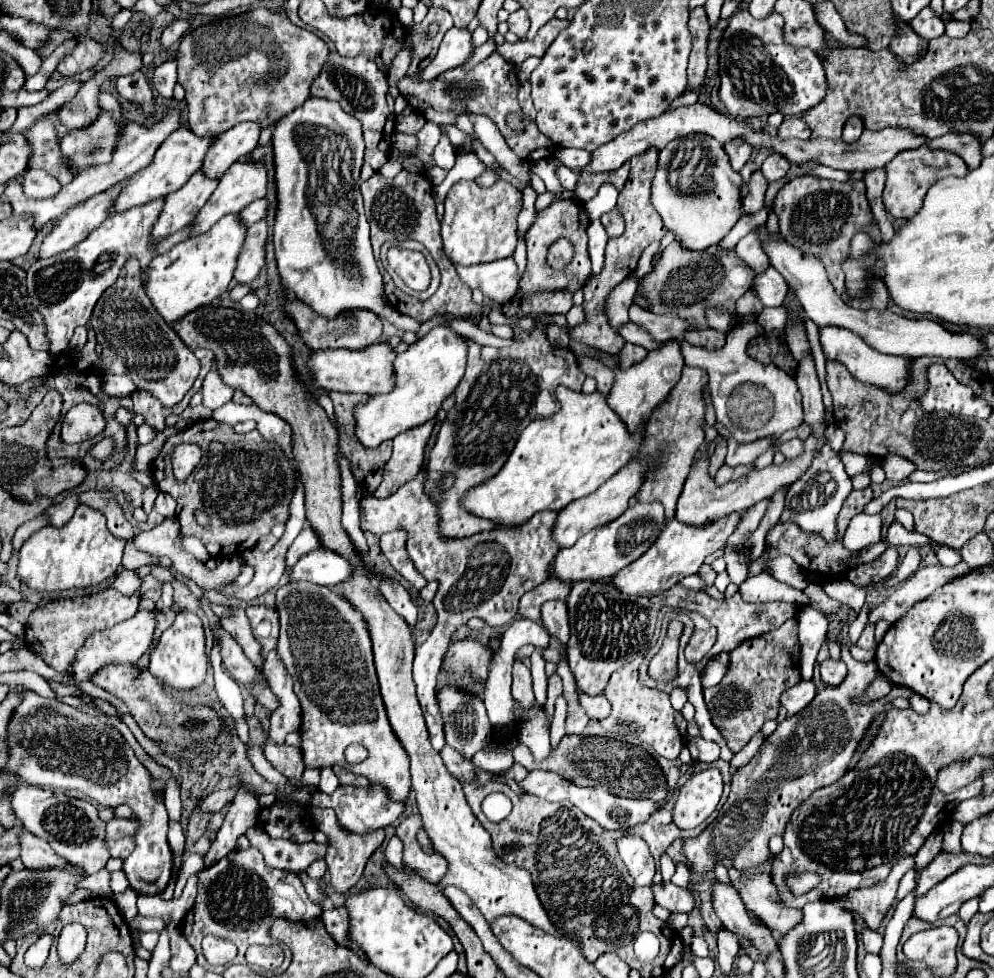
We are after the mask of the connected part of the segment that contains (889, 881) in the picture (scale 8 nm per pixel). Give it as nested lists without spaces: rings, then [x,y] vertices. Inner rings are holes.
[[[906,854],[900,862],[894,864],[890,876],[884,880],[886,886],[874,886],[874,888],[865,888],[850,890],[850,894],[846,894],[842,898],[844,906],[852,912],[858,912],[860,916],[864,916],[866,924],[872,928],[872,930],[878,930],[880,924],[882,924],[882,918],[884,914],[888,912],[890,904],[894,902],[896,898],[896,888],[898,888],[898,882],[900,878],[910,870],[914,868],[914,856],[912,854]]]

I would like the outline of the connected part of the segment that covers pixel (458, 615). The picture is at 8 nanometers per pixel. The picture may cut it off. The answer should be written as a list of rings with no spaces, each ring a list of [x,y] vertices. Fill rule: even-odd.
[[[420,470],[412,480],[404,482],[398,492],[388,498],[362,498],[360,506],[366,512],[366,522],[362,522],[360,528],[376,536],[392,530],[406,530],[406,550],[410,560],[428,582],[436,580],[440,584],[432,600],[438,612],[438,624],[432,630],[430,638],[416,648],[414,658],[418,702],[424,712],[430,744],[436,752],[440,752],[444,748],[444,732],[436,702],[436,676],[440,672],[450,634],[474,616],[486,620],[486,624],[492,628],[510,624],[514,620],[514,614],[518,612],[520,596],[548,580],[550,562],[560,546],[554,540],[554,524],[558,518],[558,512],[554,510],[538,512],[522,526],[492,528],[466,538],[444,538],[440,536],[438,502],[424,490],[426,482],[428,470]]]

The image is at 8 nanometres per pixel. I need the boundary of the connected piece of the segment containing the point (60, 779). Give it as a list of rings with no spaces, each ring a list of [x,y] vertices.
[[[14,686],[14,690],[22,692],[22,702],[14,708],[8,728],[6,728],[6,744],[8,744],[8,762],[4,766],[4,772],[20,776],[28,784],[38,786],[50,786],[62,792],[82,792],[86,798],[98,802],[100,806],[118,806],[128,804],[132,812],[138,816],[138,820],[146,822],[146,840],[136,840],[134,852],[124,860],[124,872],[128,876],[128,882],[132,890],[138,894],[160,894],[168,880],[172,877],[172,850],[168,846],[166,834],[168,834],[168,812],[164,806],[164,798],[160,792],[152,788],[152,774],[140,764],[140,760],[134,756],[128,742],[122,738],[118,730],[102,722],[90,712],[84,712],[82,708],[68,706],[54,698],[38,696],[34,690],[28,690],[26,686]]]

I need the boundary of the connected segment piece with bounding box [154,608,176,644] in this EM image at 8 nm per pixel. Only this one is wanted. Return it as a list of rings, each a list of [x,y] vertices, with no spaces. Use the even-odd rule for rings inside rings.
[[[164,608],[164,610],[156,612],[156,616],[158,616],[158,628],[156,628],[154,644],[158,642],[158,636],[160,636],[160,632],[162,632],[162,630],[166,630],[166,628],[172,624],[172,620],[174,620],[174,616],[176,616],[176,614],[174,614],[170,608]]]

